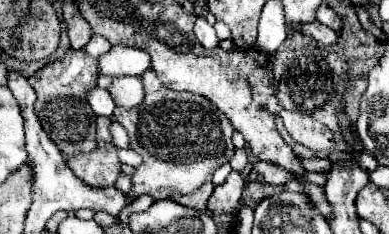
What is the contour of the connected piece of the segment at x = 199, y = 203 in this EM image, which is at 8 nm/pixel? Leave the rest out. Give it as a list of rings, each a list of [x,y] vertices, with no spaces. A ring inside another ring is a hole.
[[[146,70],[142,76],[144,84],[144,102],[136,108],[116,108],[116,120],[124,126],[124,130],[130,136],[130,148],[142,156],[142,164],[132,174],[132,190],[126,194],[128,198],[138,198],[142,194],[150,194],[156,200],[158,198],[172,198],[182,206],[194,208],[194,210],[207,210],[207,199],[212,193],[212,175],[216,168],[230,162],[234,156],[234,144],[232,144],[232,132],[234,128],[226,120],[210,100],[202,96],[194,96],[188,92],[172,92],[164,84],[160,84],[158,76],[154,76],[152,70]]]

